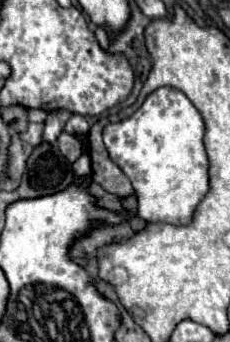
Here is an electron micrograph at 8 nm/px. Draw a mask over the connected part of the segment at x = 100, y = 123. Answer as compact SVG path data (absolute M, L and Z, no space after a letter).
M101 117L88 133L89 157L91 157L91 171L93 181L99 183L107 193L115 193L119 199L125 199L129 195L135 195L131 181L127 175L109 159L105 145L103 145L102 132L109 123L109 119Z

